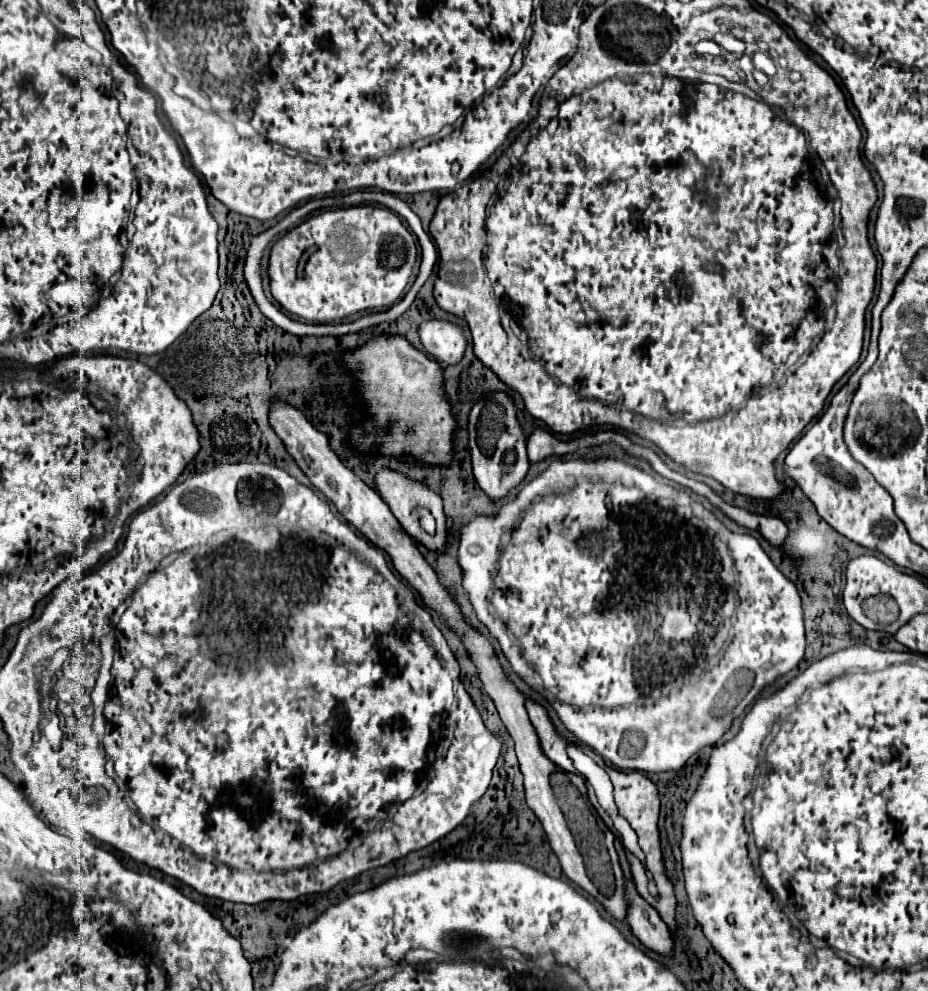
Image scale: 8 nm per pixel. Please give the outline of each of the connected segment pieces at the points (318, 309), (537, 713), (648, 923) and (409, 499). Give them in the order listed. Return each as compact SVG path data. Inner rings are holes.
M377 205L325 211L307 219L273 243L269 257L271 295L285 311L307 323L341 323L361 311L381 311L399 301L409 283L415 261L415 239L393 211Z
M527 701L525 707L527 707L527 713L529 713L529 721L531 721L531 725L537 731L537 737L539 737L539 743L541 743L541 749L543 749L543 755L549 761L553 761L557 767L561 767L563 771L569 771L569 773L579 775L579 771L573 765L571 757L567 755L567 741L555 731L555 727L551 725L545 709L541 705L533 703L533 701Z
M625 879L623 893L627 899L627 917L625 919L631 925L637 939L645 947L667 955L667 951L671 951L669 927L663 923L659 913L639 895L639 891L631 879Z
M383 467L383 469L379 469L379 471L375 473L375 489L377 489L377 493L381 495L381 499L389 505L391 513L397 517L397 521L401 523L401 527L403 527L403 529L405 529L405 531L407 531L407 533L409 533L415 541L423 543L427 549L441 549L441 547L445 545L445 539L447 539L447 529L445 529L443 501L441 501L441 495L439 495L439 493L431 491L425 483L415 481L415 479L407 477L405 473L395 471L395 469L387 469L387 467ZM415 505L423 505L423 507L427 507L427 509L431 511L431 515L435 517L435 523L437 523L435 533L427 533L427 531L419 525L417 515L411 511Z

